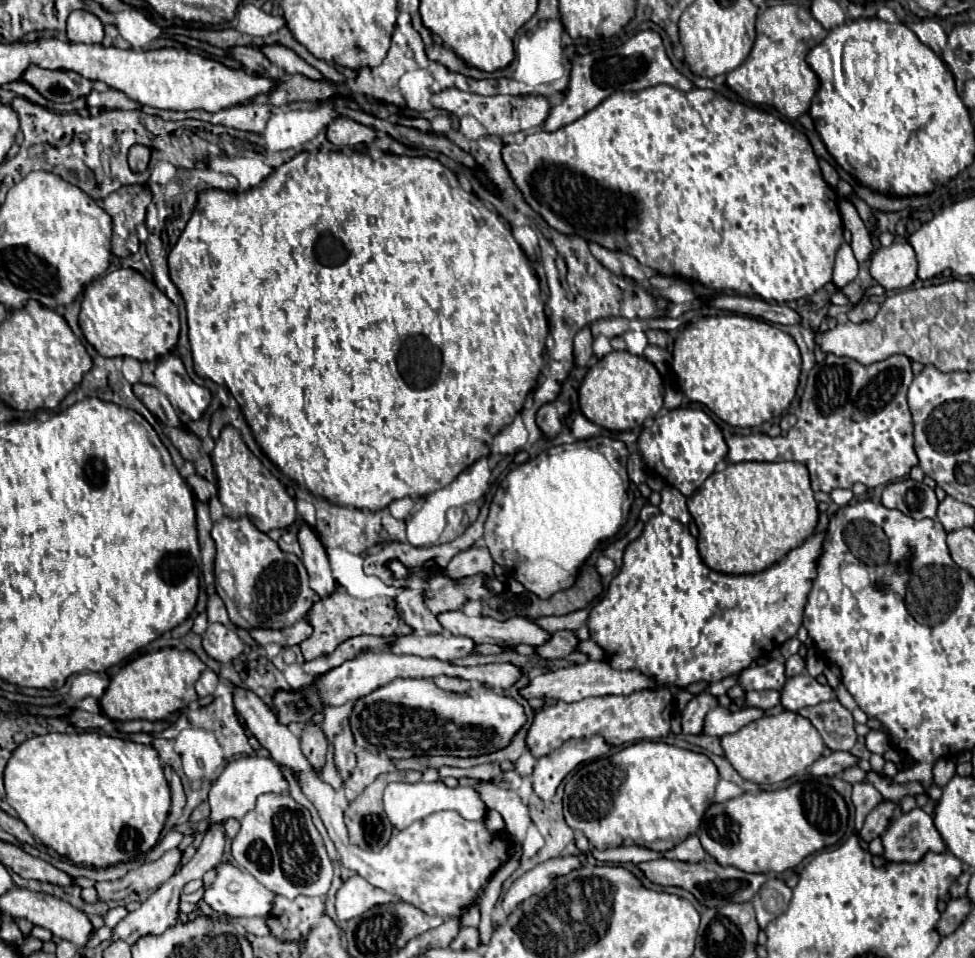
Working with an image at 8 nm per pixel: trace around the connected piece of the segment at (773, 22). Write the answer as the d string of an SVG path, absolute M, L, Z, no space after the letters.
M775 5L775 7L767 7L759 17L757 17L757 41L749 53L749 57L745 59L743 65L739 65L737 69L727 73L727 85L745 101L751 101L755 105L769 105L775 107L783 117L789 119L797 119L803 113L809 111L811 107L811 99L815 95L815 91L819 89L819 77L815 75L815 71L807 65L805 55L819 45L825 39L827 31L813 19L813 15L799 5Z

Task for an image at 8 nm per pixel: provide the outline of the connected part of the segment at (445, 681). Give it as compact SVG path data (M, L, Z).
M439 675L439 677L435 677L433 681L435 681L437 687L441 687L441 689L445 689L445 691L453 691L453 693L465 693L465 691L471 689L471 683L469 683L469 681L455 679L455 677L443 677L443 675Z

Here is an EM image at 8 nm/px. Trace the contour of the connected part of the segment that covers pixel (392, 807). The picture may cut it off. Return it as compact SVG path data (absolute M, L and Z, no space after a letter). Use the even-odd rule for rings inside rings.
M417 781L417 783L389 783L387 789L385 789L385 795L383 795L383 805L385 805L385 813L391 821L391 825L399 831L409 827L417 819L423 819L423 817L427 817L435 811L445 811L445 809L457 811L463 819L469 819L469 821L483 821L485 815L487 815L487 807L483 805L481 797L473 789L467 789L467 787L461 787L461 785L447 787L443 781L433 781L433 783L423 783L423 781Z

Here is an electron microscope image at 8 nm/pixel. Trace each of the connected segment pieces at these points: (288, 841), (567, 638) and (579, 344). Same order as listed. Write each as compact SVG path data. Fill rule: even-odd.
M263 793L263 795L259 795L255 809L249 811L241 819L241 829L239 829L237 837L233 839L233 857L241 869L249 871L269 891L283 895L287 899L293 899L297 895L323 897L331 887L333 865L327 857L327 849L323 845L323 839L311 821L311 813L287 793L281 793L281 795L279 793Z
M555 631L555 633L551 633L551 637L543 645L535 647L535 655L543 657L543 659L563 659L571 651L575 651L577 643L579 643L579 639L573 633Z
M583 327L583 329L575 335L575 365L579 365L579 367L585 367L585 365L587 365L589 357L593 355L591 343L593 343L591 331L589 331L589 327Z

